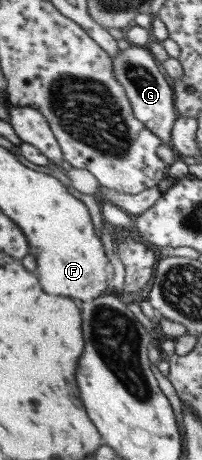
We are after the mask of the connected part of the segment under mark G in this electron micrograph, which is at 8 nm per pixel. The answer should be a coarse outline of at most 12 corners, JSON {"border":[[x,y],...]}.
{"border":[[147,46],[111,58],[132,112],[163,145],[174,93]]}

